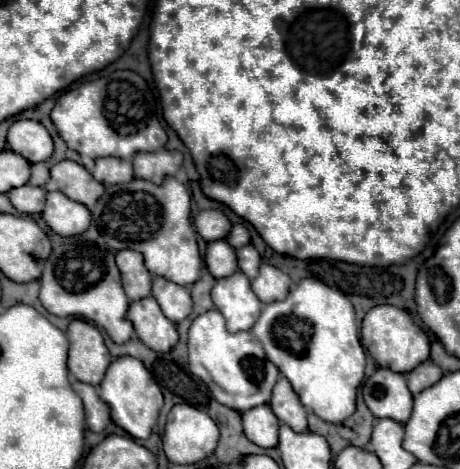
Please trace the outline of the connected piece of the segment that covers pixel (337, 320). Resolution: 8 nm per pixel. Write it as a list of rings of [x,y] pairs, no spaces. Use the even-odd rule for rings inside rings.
[[[304,278],[290,290],[286,300],[266,304],[250,332],[262,342],[268,360],[272,360],[278,366],[280,374],[288,378],[294,392],[300,396],[300,402],[318,418],[330,424],[340,424],[354,414],[358,386],[364,380],[366,355],[358,338],[354,306],[346,294],[328,288],[324,282],[316,278]]]

